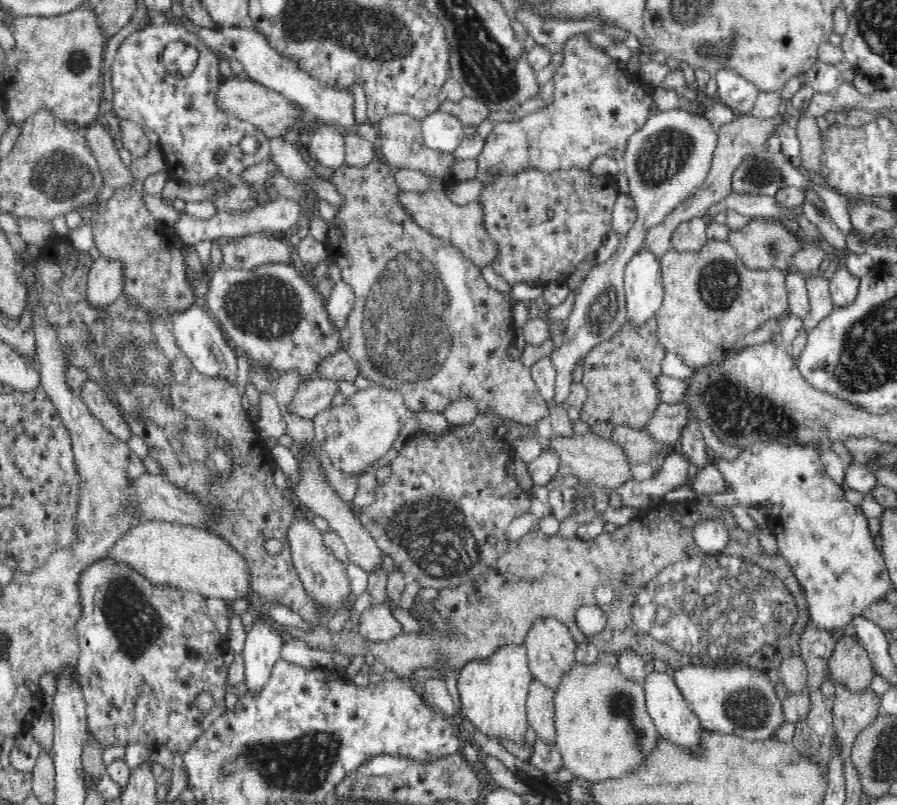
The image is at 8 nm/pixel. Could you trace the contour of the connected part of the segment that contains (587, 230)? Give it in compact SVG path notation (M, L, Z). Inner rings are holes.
M497 169L496 171L490 170L488 173L479 172L476 178L482 182L483 187L480 197L476 200L479 206L483 208L483 226L485 226L485 230L488 231L488 234L492 237L492 241L496 243L496 249L498 249L496 258L494 258L494 261L490 265L510 286L514 283L547 285L550 284L550 280L558 280L558 278L562 278L562 276L568 276L568 274L576 270L576 266L587 256L596 254L598 247L602 244L602 239L608 232L613 230L613 210L614 206L616 206L616 199L620 196L620 192L615 176L609 173L599 178L594 176L594 188L592 188L592 190L590 190L590 182L586 182L586 180L580 182L580 180L576 180L576 178L572 180L572 176L570 176L568 172L564 172L564 170L558 170L555 173L542 173L534 169L532 171L508 175Z

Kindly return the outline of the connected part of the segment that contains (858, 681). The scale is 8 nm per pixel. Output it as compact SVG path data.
M839 634L838 644L834 648L834 654L831 654L828 662L827 671L830 679L834 679L836 683L840 683L849 692L853 694L862 694L866 692L872 683L872 677L876 675L873 671L873 665L869 660L869 655L861 641L856 642L854 638Z

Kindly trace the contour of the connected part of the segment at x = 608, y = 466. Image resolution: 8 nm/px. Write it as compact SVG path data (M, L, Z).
M592 433L572 434L570 436L552 434L549 439L548 450L554 451L560 459L555 484L559 484L566 476L574 476L582 483L595 483L597 486L607 490L616 490L624 482L630 480L632 468L626 459L628 456L622 451L622 446L616 445L610 439L602 438Z

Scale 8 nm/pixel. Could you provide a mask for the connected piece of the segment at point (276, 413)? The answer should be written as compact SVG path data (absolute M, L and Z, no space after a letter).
M260 390L258 404L261 410L260 422L255 422L256 428L258 428L258 434L264 439L278 438L286 441L288 424L272 391L262 392Z

